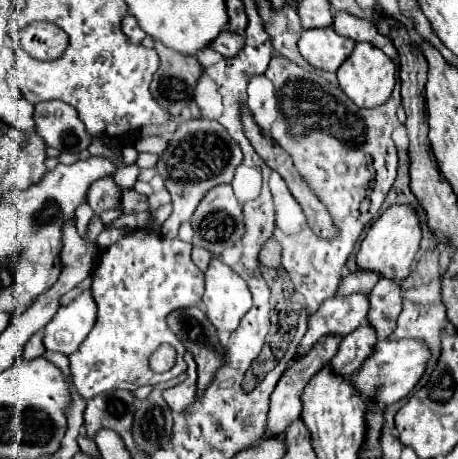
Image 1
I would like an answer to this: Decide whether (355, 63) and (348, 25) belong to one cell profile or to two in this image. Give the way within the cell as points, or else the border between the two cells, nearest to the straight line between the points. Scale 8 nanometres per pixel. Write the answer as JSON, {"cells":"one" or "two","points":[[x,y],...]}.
{"cells":"two","points":[[357,43],[367,42],[376,45],[376,48],[380,48],[380,50],[382,52],[385,52],[393,61],[398,62]]}

